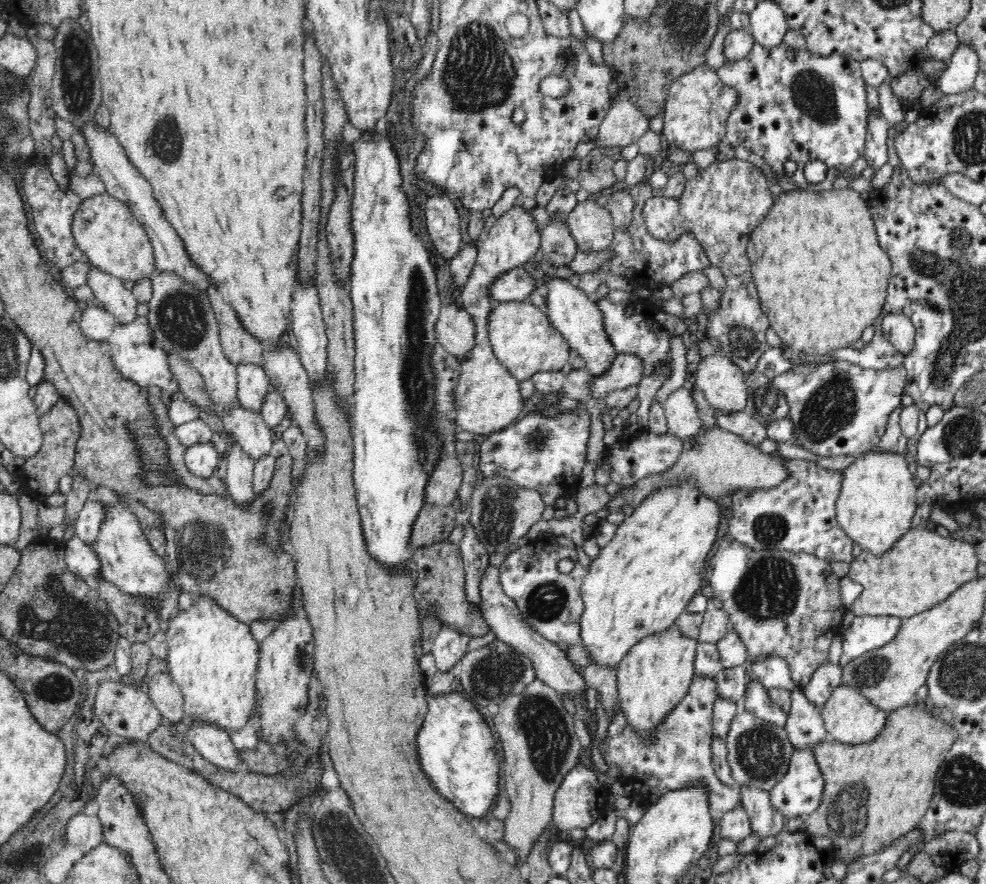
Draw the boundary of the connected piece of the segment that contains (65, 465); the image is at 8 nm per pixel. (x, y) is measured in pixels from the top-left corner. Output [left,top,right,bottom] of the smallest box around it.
[18,397,80,495]

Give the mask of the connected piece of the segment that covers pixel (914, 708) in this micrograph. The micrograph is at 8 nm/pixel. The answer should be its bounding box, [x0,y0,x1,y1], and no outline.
[800,701,956,866]

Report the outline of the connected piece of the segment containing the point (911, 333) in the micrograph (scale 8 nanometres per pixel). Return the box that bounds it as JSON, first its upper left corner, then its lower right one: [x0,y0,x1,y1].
[881,314,915,356]

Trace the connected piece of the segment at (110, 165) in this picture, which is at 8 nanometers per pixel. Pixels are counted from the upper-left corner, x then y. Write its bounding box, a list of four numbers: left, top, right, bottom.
[81,121,208,290]

